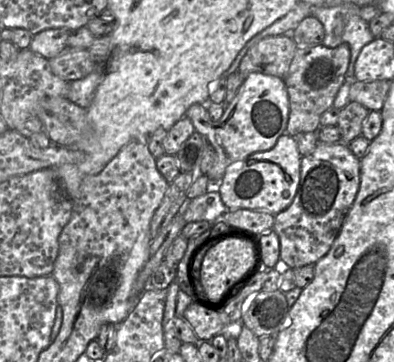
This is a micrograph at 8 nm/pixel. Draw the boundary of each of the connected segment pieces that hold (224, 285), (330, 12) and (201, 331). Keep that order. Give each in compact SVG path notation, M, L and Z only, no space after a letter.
M230 238L214 246L205 256L201 281L208 296L225 298L255 260L255 249L247 241Z
M346 3L334 7L315 7L312 13L324 27L323 46L349 46L350 61L346 73L346 80L349 81L356 81L354 66L362 48L375 39L369 30L369 22L361 18L360 9L355 4Z
M193 302L186 308L184 318L200 341L210 341L215 335L227 332L226 317L223 311L214 312Z

